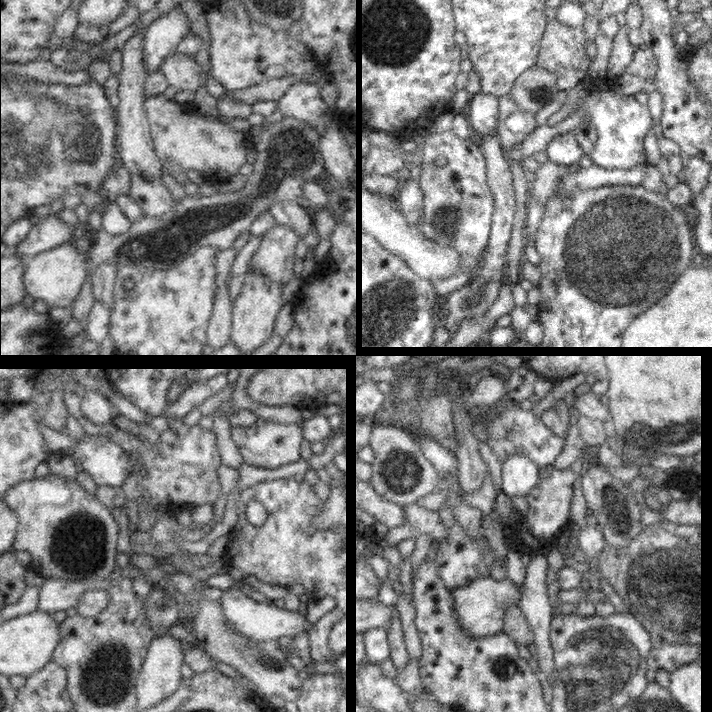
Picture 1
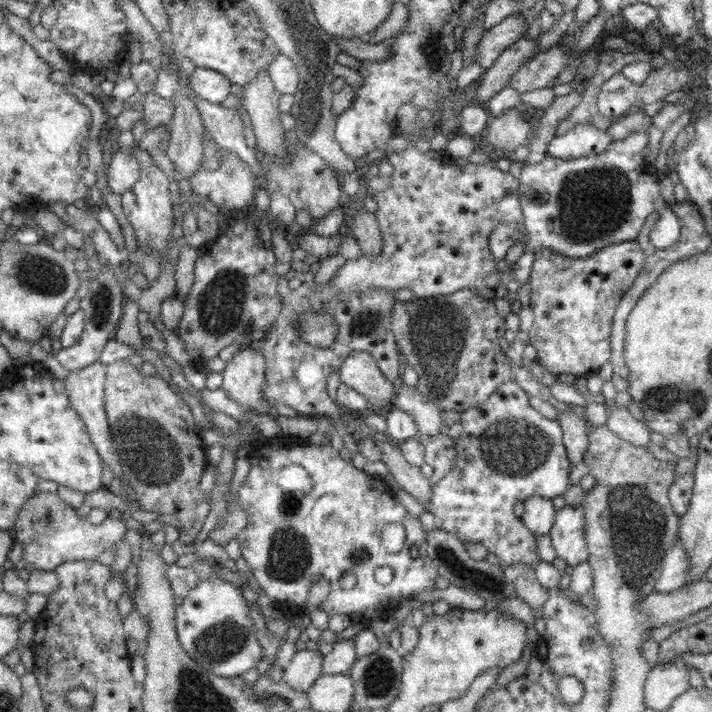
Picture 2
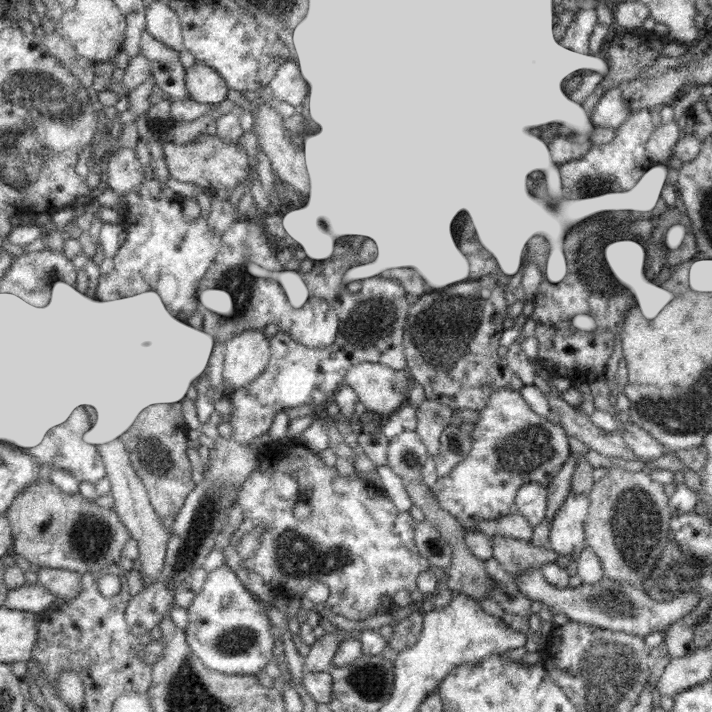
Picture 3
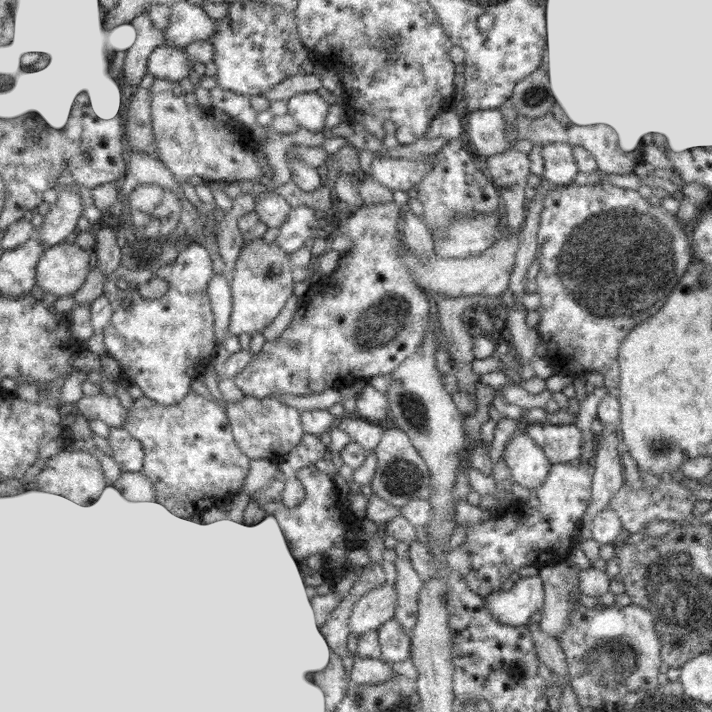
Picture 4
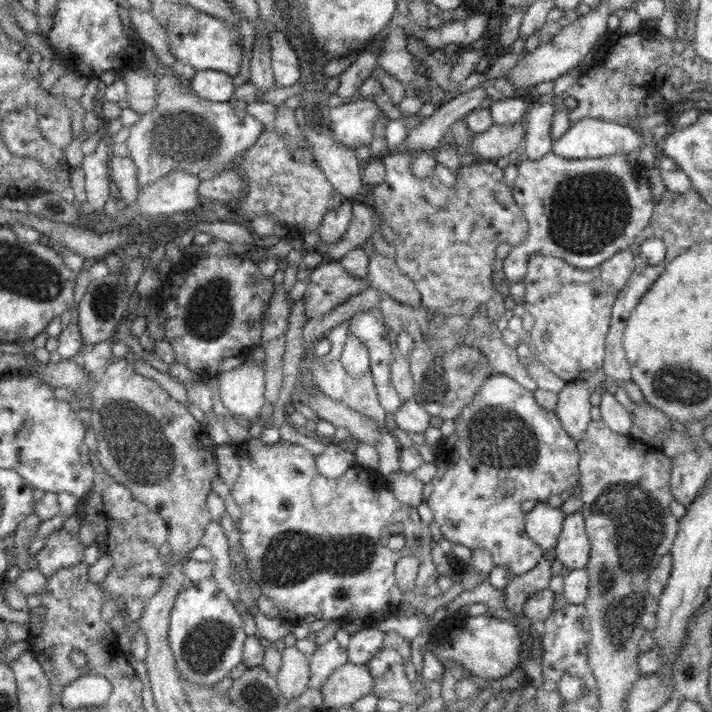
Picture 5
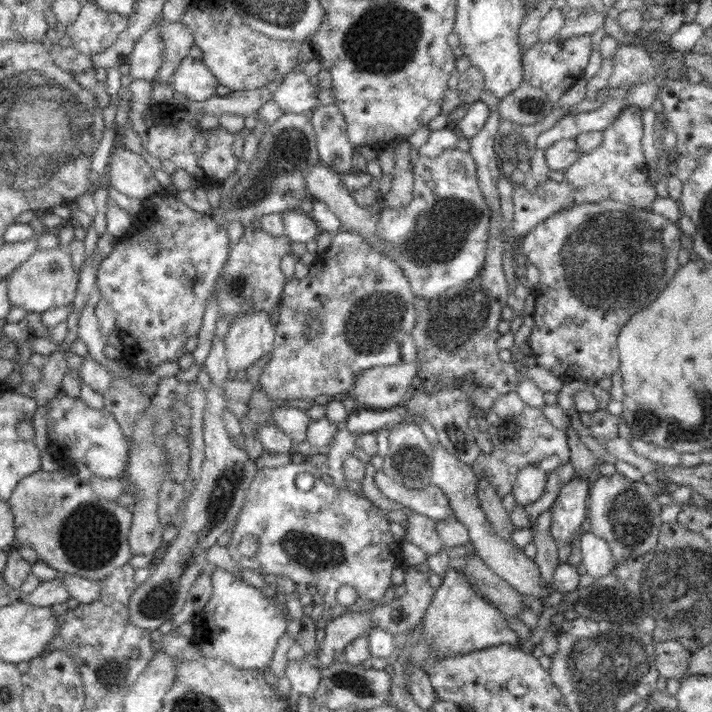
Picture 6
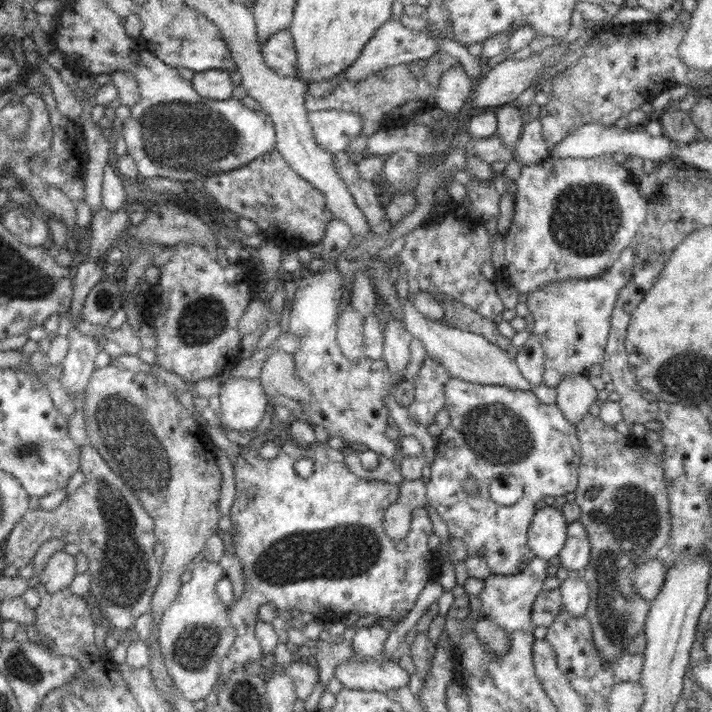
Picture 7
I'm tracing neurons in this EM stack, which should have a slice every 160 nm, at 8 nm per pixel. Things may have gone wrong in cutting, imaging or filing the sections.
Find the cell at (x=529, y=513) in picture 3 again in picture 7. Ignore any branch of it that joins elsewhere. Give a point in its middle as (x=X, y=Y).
(x=547, y=533)

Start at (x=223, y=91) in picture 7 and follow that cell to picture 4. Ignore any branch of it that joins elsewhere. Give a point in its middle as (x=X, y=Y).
(x=165, y=63)

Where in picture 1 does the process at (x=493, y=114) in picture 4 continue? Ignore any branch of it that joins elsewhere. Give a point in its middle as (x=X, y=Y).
(x=483, y=110)

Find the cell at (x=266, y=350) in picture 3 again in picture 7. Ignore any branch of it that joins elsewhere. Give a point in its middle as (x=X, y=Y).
(x=242, y=401)

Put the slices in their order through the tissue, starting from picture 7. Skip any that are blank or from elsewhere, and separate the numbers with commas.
7, 5, 2, 3, 6, 1, 4

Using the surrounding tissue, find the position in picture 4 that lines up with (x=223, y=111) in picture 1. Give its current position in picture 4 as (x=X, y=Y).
(x=223, y=113)

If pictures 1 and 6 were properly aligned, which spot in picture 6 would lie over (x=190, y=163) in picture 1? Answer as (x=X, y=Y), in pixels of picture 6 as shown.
(x=190, y=165)

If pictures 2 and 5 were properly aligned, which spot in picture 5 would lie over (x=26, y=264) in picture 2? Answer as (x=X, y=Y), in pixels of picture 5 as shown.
(x=26, y=264)

